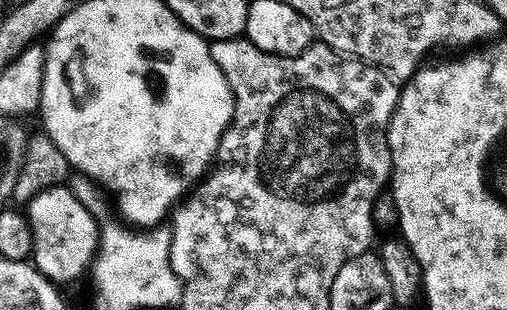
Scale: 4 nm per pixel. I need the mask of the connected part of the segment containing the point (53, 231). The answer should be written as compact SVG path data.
M61 185L42 189L26 205L28 223L32 227L34 245L31 262L37 270L56 285L68 283L91 268L96 258L96 246L100 244L98 219L72 192L71 186Z

